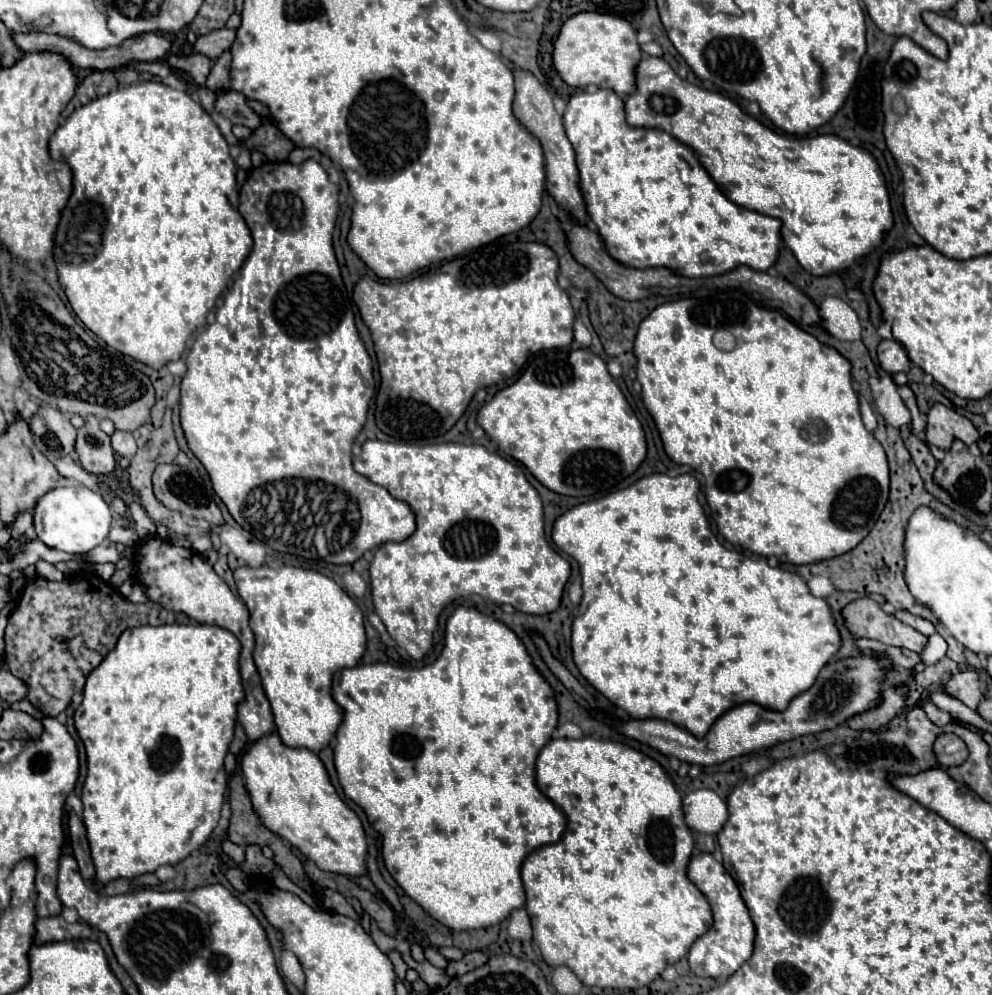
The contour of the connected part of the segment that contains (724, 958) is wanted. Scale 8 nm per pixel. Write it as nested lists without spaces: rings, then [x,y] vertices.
[[[710,853],[694,855],[688,865],[688,877],[696,887],[706,895],[712,913],[714,913],[714,925],[708,929],[706,935],[702,935],[688,953],[688,963],[694,975],[698,977],[730,977],[740,969],[744,961],[754,951],[754,923],[748,915],[748,909],[740,897],[738,885],[732,879],[732,875],[724,869],[722,863],[718,863]]]

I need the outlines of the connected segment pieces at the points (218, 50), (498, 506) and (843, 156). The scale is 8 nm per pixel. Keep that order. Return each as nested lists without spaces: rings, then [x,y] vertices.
[[[222,27],[222,29],[210,31],[204,37],[198,37],[194,51],[196,53],[204,53],[210,59],[218,59],[226,49],[230,49],[230,45],[234,43],[234,39],[236,39],[236,29]]]
[[[366,441],[362,445],[362,453],[358,457],[354,457],[354,469],[358,473],[362,473],[364,477],[368,477],[370,481],[382,485],[384,489],[390,491],[390,495],[394,495],[396,499],[406,501],[414,513],[416,513],[416,533],[410,535],[406,541],[400,543],[384,543],[376,549],[374,559],[370,563],[370,591],[371,597],[374,599],[374,607],[376,613],[380,615],[388,635],[402,647],[408,651],[408,655],[412,659],[422,659],[430,647],[432,647],[432,635],[438,627],[438,615],[442,613],[442,609],[454,601],[458,595],[480,595],[482,599],[490,599],[496,603],[508,603],[514,609],[522,611],[522,613],[530,613],[530,615],[546,615],[548,611],[556,611],[556,607],[560,605],[562,593],[564,593],[564,585],[570,577],[570,563],[558,555],[546,541],[544,535],[544,507],[542,507],[542,499],[538,495],[538,491],[528,483],[526,473],[522,471],[520,465],[506,461],[504,457],[500,457],[498,453],[490,453],[484,445],[464,445],[464,443],[437,443],[416,445],[416,443],[404,443],[404,441]]]
[[[644,57],[636,69],[638,89],[626,101],[626,115],[632,127],[656,127],[668,131],[678,141],[690,145],[704,169],[740,207],[782,219],[782,239],[796,255],[798,263],[812,275],[830,275],[862,263],[870,251],[884,241],[884,233],[894,227],[886,179],[876,159],[836,135],[790,137],[778,135],[754,117],[746,115],[732,99],[700,89],[680,79],[660,57]]]

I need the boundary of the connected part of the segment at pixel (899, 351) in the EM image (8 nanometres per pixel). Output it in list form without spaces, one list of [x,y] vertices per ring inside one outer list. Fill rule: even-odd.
[[[884,339],[878,345],[878,361],[880,361],[880,367],[890,375],[898,371],[904,371],[904,373],[910,371],[908,353],[896,339]]]

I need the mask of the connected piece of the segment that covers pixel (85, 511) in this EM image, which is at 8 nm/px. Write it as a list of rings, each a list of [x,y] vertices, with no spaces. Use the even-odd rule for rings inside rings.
[[[84,485],[60,487],[48,491],[40,497],[34,509],[34,529],[40,541],[44,541],[52,549],[60,549],[66,553],[86,553],[106,541],[114,515],[104,497]]]

